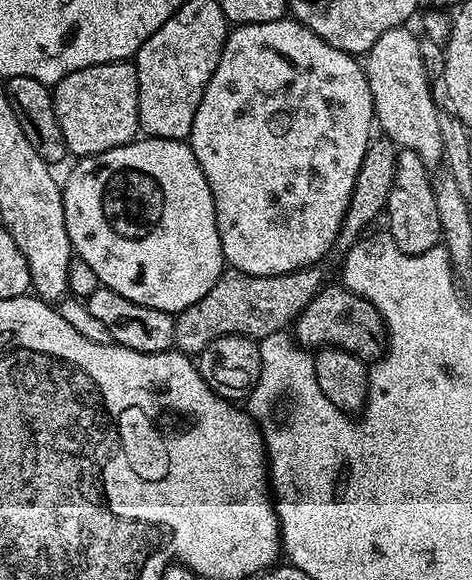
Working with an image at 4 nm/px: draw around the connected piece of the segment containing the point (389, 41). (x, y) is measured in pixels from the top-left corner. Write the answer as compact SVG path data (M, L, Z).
M404 26L385 30L385 34L373 42L371 51L366 53L365 71L375 103L375 119L378 127L383 127L382 135L399 148L417 150L421 162L425 162L429 170L435 170L444 159L440 127L437 126L439 108L427 81L419 40L409 29Z

